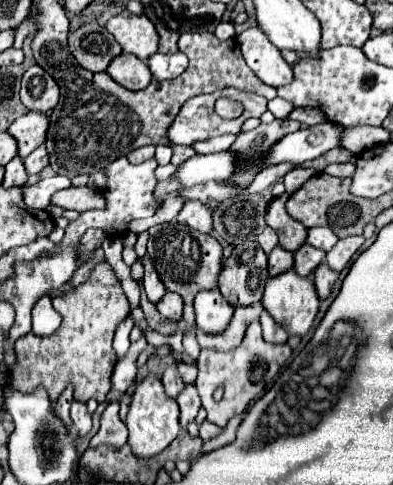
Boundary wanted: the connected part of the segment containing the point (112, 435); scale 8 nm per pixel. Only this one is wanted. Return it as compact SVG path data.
M111 401L101 417L101 427L97 435L89 441L89 447L97 445L113 445L121 447L127 445L128 430L125 423L119 419L119 401Z

